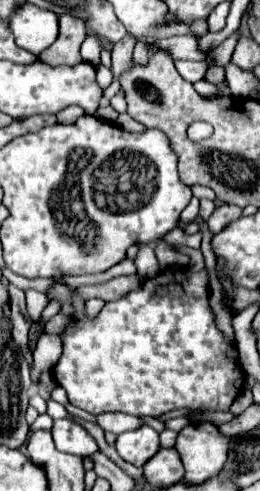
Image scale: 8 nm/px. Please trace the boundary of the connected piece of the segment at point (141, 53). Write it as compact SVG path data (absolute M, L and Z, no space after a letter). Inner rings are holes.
M137 42L135 46L135 52L133 52L133 60L141 66L145 66L149 62L149 46L143 44L143 42Z

